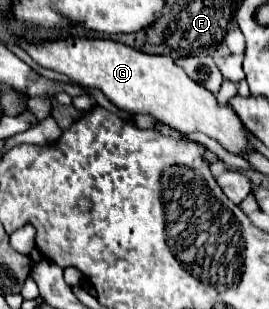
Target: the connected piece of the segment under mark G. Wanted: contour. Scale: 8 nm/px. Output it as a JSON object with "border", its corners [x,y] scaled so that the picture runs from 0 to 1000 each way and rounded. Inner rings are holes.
{"border":[[[253,120],[253,126],[208,126],[208,133],[156,133],[156,139],[112,139],[97,126],[67,126],[67,146],[156,217],[201,223],[216,236],[253,243],[268,262],[320,275],[320,282],[357,282],[372,288],[431,346],[476,359],[476,366],[558,366],[580,385],[625,398],[632,411],[684,424],[684,430],[766,430],[825,463],[833,482],[855,495],[892,495],[907,482],[929,489],[929,469],[914,456],[922,424],[900,411],[885,372],[855,346],[818,346],[803,333],[796,301],[773,288],[729,275],[625,178],[550,178],[528,165],[506,165],[461,139],[416,133],[416,126],[327,126],[327,120]]]}

